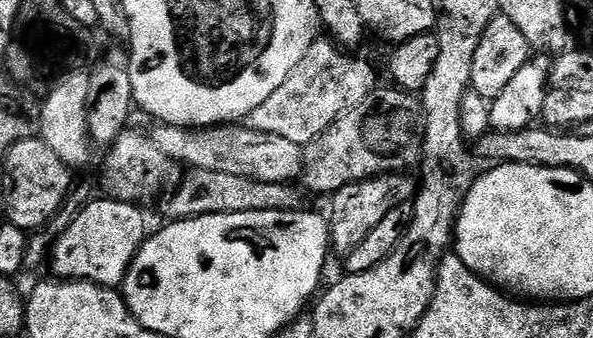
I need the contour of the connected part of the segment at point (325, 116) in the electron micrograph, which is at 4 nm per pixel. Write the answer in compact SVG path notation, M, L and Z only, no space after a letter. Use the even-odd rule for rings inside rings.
M330 38L316 39L297 70L291 72L289 78L285 78L285 82L281 82L281 86L257 106L257 110L248 114L246 127L281 134L281 138L289 138L289 142L304 146L313 143L326 128L337 122L337 118L356 108L366 96L376 91L374 66L351 52L354 51Z

